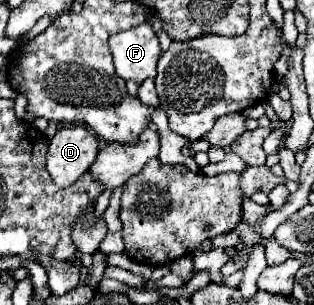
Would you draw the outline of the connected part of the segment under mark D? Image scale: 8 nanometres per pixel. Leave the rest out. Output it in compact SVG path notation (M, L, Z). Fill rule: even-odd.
M66 125L50 139L46 169L58 187L70 187L96 159L100 141L86 125Z

